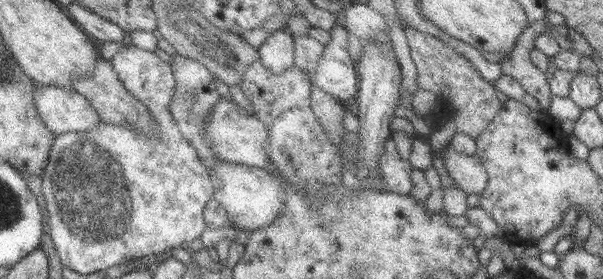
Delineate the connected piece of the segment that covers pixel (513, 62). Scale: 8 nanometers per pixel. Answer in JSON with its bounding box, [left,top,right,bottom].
[499,17,552,111]

